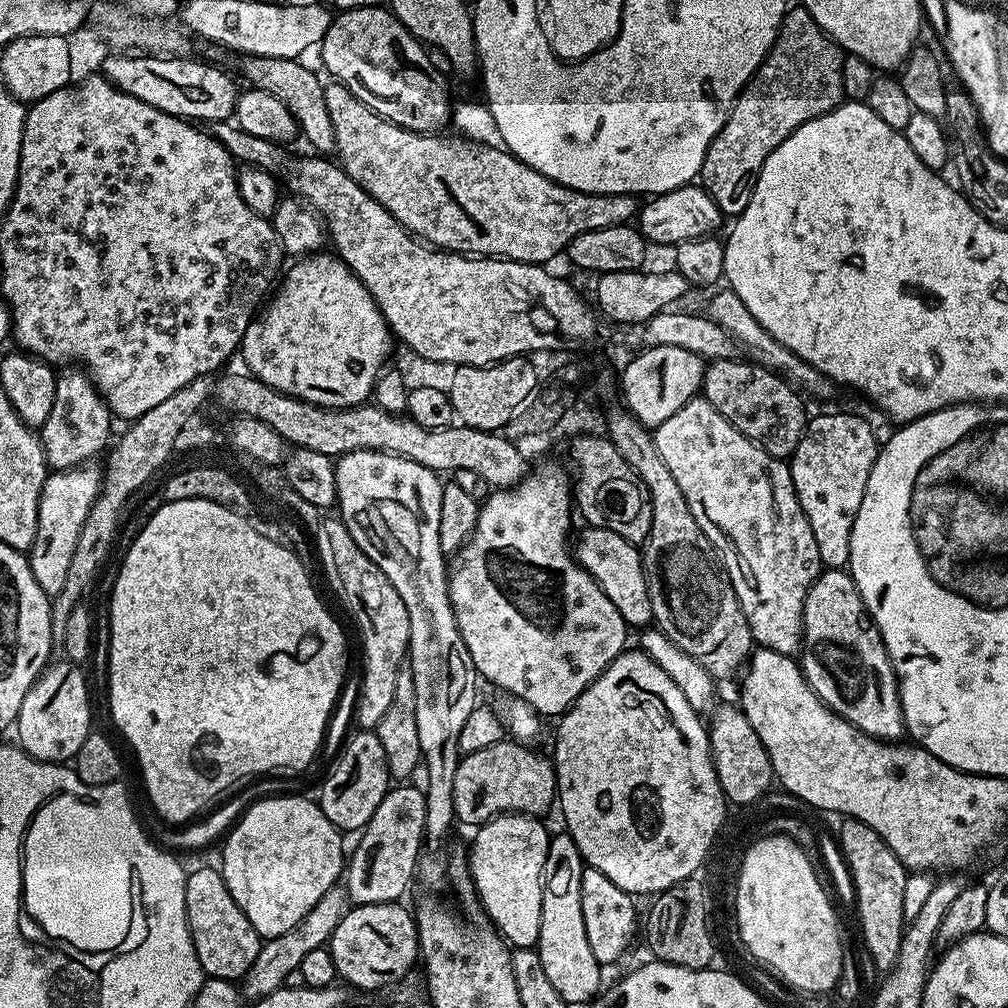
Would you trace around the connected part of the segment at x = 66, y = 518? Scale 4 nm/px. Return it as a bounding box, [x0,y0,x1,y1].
[27,462,102,598]

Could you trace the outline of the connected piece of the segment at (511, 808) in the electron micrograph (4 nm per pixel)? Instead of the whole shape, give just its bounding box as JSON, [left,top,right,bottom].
[454,738,556,826]

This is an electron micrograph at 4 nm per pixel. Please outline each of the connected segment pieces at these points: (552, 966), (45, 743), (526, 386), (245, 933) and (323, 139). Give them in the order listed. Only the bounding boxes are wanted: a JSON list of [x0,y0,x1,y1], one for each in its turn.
[[536,830,602,1006],[14,659,93,764],[446,356,538,432],[186,867,262,981],[240,55,336,154]]

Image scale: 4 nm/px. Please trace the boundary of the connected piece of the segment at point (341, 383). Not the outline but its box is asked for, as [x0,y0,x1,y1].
[238,254,394,408]

